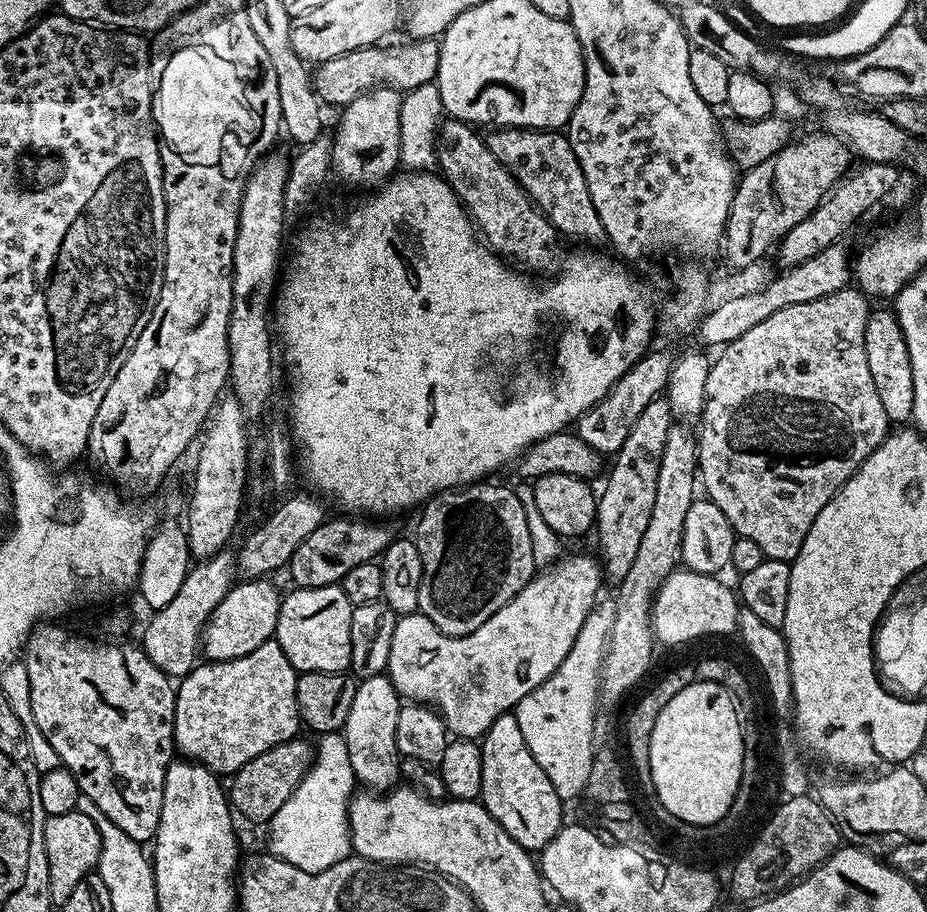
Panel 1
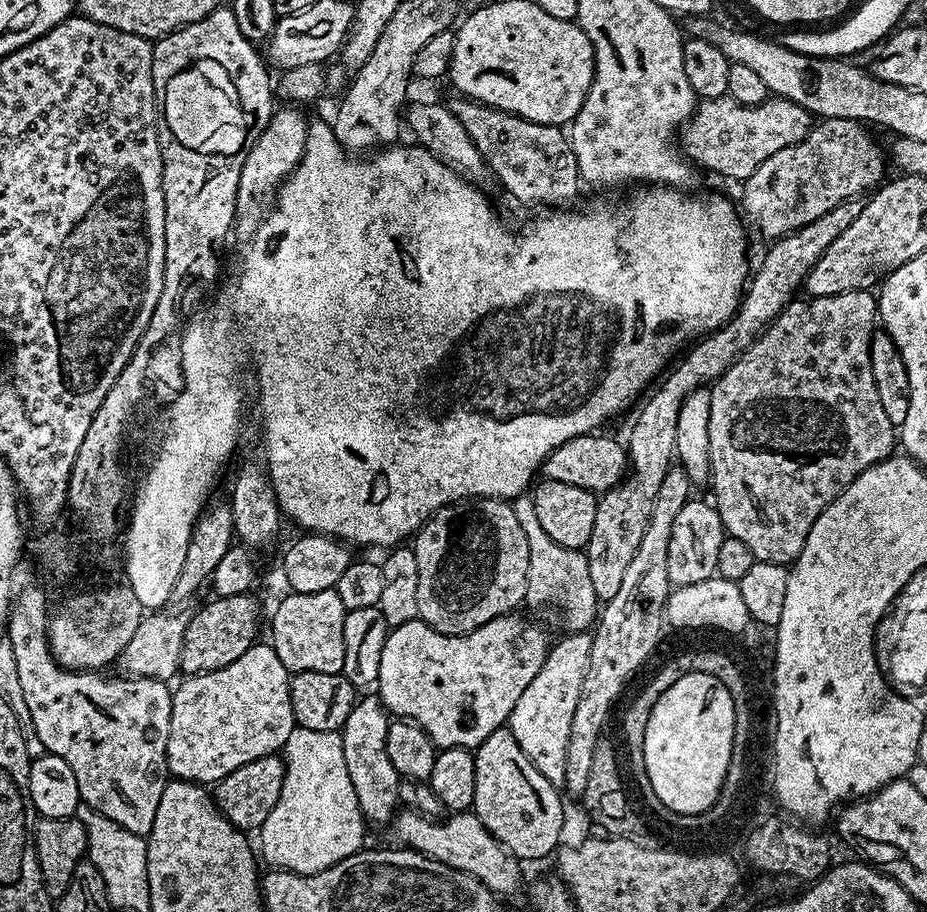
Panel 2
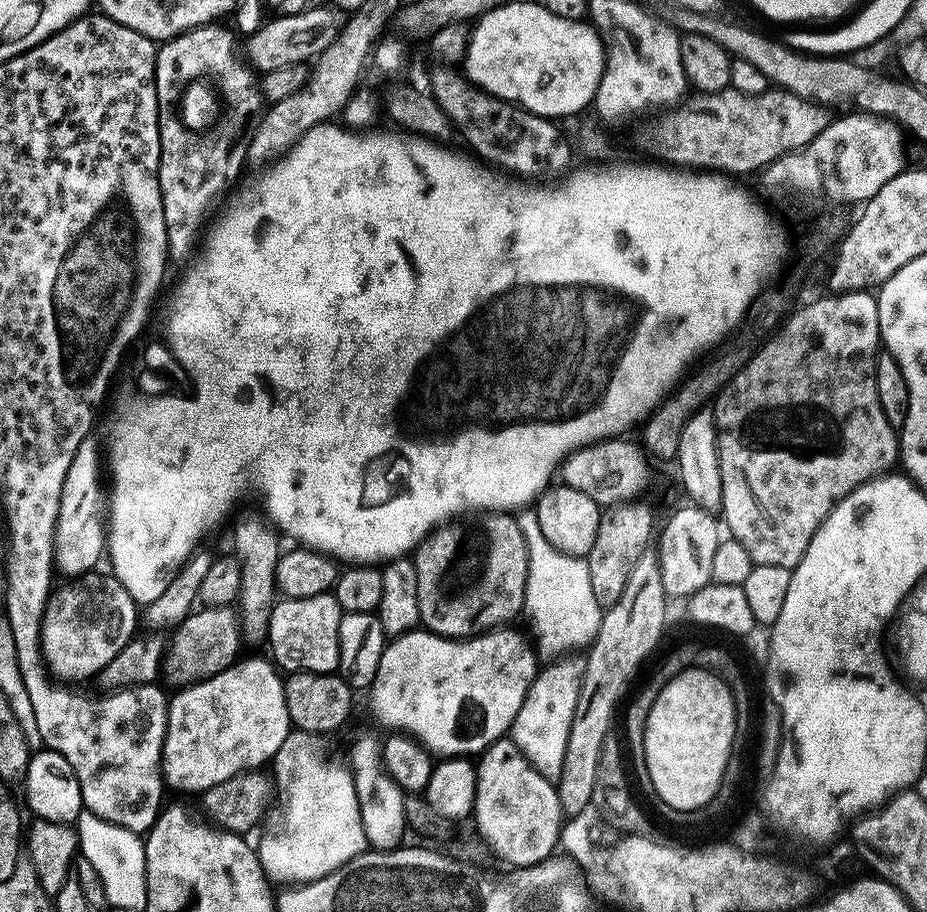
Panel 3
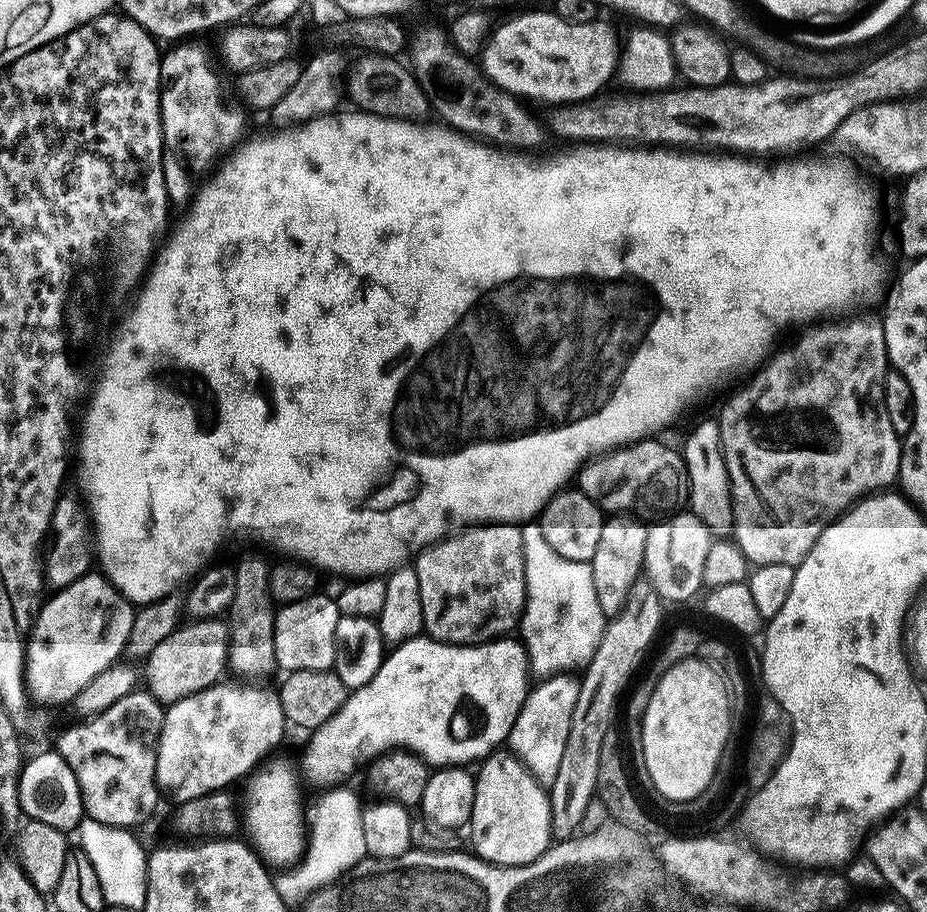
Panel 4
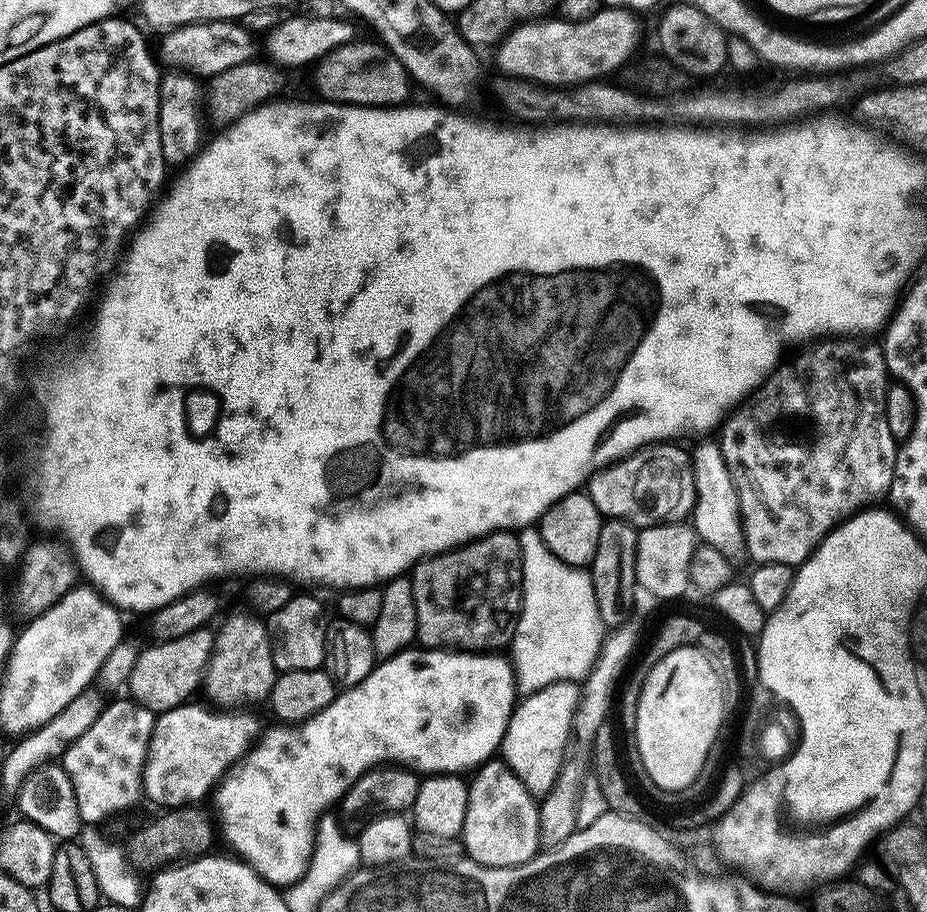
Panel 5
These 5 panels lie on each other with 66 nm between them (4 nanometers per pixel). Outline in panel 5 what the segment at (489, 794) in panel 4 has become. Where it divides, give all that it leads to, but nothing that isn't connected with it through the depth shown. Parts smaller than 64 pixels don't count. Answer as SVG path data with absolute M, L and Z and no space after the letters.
M503 759L485 760L468 784L466 822L462 833L467 859L487 868L517 867L540 848L540 810L537 797L516 777Z

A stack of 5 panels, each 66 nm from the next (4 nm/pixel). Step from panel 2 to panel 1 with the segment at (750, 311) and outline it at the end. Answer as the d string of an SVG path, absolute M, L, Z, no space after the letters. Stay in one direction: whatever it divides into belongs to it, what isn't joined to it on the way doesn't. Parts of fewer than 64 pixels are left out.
M657 398L642 410L638 422L634 422L634 430L626 434L626 442L614 453L616 465L608 476L608 485L604 493L599 493L596 502L596 522L594 525L595 535L600 535L600 552L598 559L602 565L602 572L615 582L623 582L626 574L630 574L630 566L634 566L634 558L638 555L638 546L642 546L642 534L646 534L646 526L650 522L650 510L654 510L654 494L658 490L658 472L660 459L666 450L666 440L674 423L674 413L667 399Z

